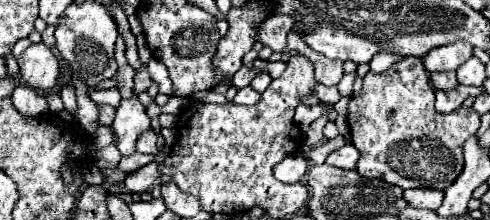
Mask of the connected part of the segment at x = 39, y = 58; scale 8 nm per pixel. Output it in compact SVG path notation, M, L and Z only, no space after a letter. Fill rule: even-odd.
M44 43L30 45L18 59L18 65L20 79L24 81L24 85L40 89L40 93L48 93L56 85L60 61L54 51L48 49Z

